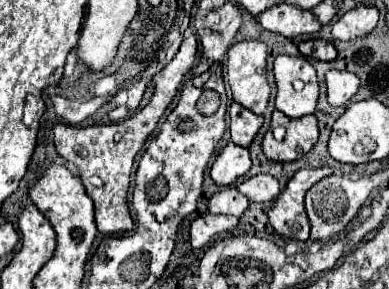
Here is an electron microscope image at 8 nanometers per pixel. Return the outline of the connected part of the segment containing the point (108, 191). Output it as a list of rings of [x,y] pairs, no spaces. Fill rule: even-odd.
[[[187,35],[177,55],[173,57],[173,61],[159,75],[153,77],[155,93],[149,99],[149,103],[131,119],[113,123],[113,125],[93,125],[93,127],[73,127],[63,123],[55,125],[53,129],[55,149],[67,163],[73,163],[77,167],[79,177],[87,189],[87,195],[95,203],[95,221],[97,221],[97,229],[103,235],[119,235],[135,229],[133,219],[129,215],[129,207],[127,207],[127,189],[129,189],[129,177],[131,177],[135,155],[139,153],[147,137],[155,131],[161,115],[173,101],[183,75],[193,67],[195,55],[197,55],[197,39],[195,35]],[[96,179],[102,179],[103,185],[95,186],[93,183],[97,183]]]

